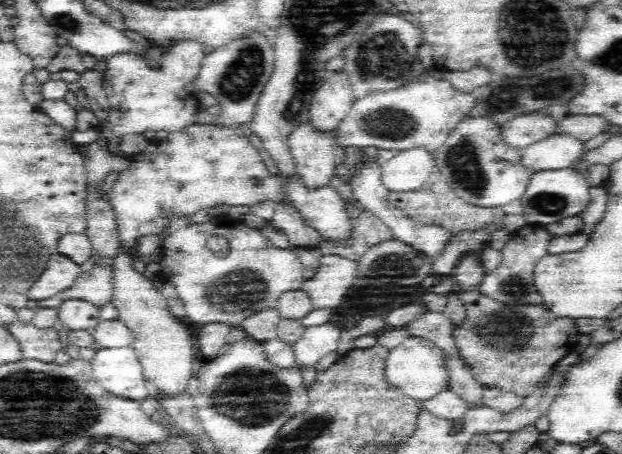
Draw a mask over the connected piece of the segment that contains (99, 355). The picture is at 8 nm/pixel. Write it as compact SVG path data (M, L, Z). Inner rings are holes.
M131 346L99 348L90 363L95 380L107 393L139 402L149 395L137 354Z

